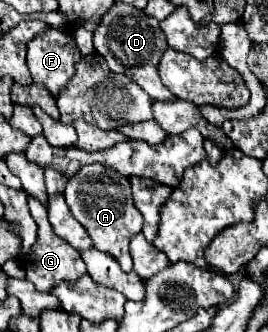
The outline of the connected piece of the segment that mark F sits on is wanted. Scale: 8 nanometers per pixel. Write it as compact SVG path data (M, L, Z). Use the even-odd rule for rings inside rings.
M48 26L42 34L30 40L26 48L26 62L32 78L58 96L58 90L62 90L62 86L74 76L74 62L82 58L72 32Z

